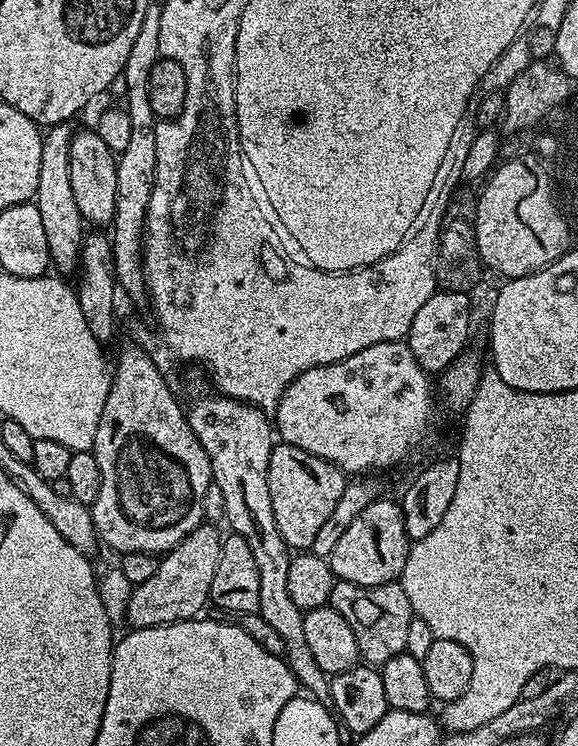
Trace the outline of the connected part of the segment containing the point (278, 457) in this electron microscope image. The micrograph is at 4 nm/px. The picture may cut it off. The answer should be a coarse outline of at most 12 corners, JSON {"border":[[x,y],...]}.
{"border":[[298,446],[270,454],[274,522],[311,549],[342,498],[345,473]]}

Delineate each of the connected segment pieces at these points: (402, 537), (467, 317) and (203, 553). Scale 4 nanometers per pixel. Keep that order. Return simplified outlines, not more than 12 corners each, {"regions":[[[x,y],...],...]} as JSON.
{"regions":[[[377,498],[330,563],[358,586],[399,581],[410,541],[404,509]],[[437,290],[406,343],[424,372],[469,347],[467,292]],[[207,522],[131,589],[128,620],[190,620],[209,603],[222,532]]]}

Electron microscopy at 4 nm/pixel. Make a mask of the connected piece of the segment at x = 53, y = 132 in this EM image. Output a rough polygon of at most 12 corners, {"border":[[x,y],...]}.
{"border":[[71,123],[43,133],[34,197],[51,267],[77,271],[86,222],[70,187]]}

